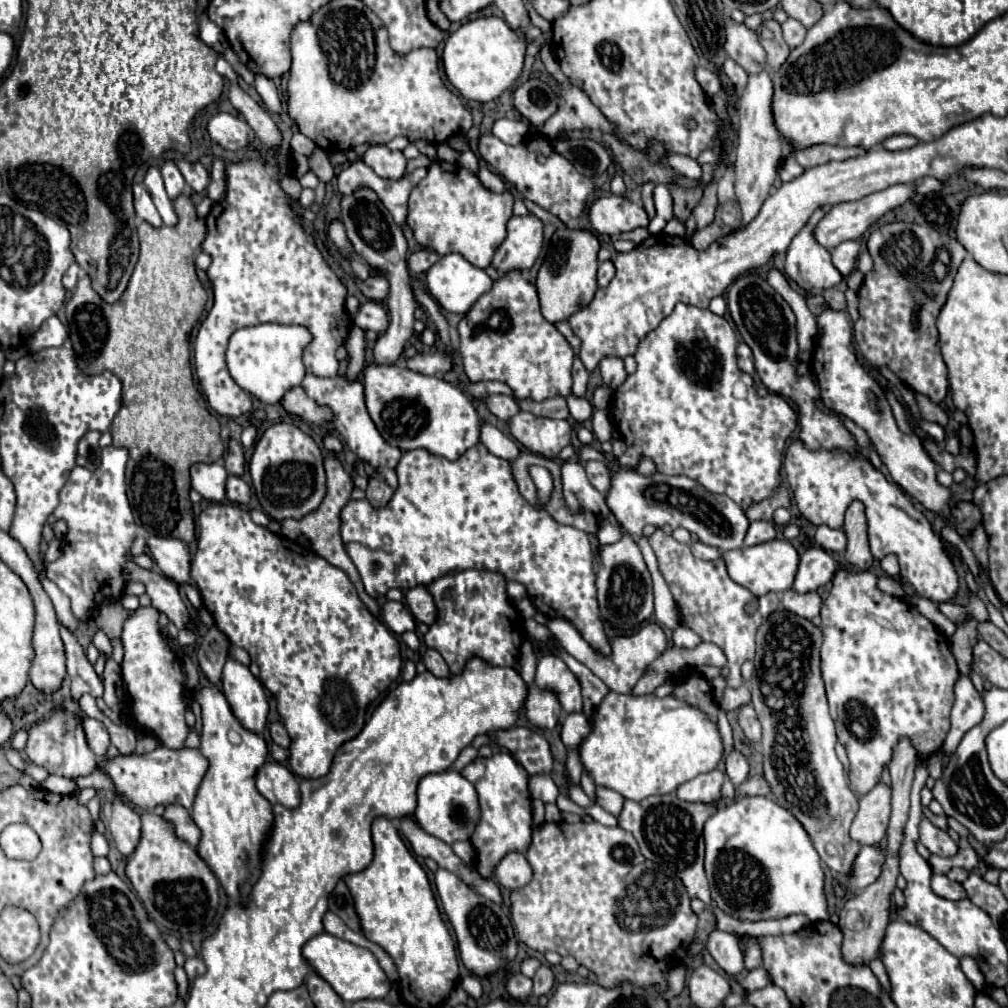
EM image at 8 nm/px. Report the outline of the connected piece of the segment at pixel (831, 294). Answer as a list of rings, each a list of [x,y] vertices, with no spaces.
[[[831,287],[831,289],[825,289],[823,291],[823,297],[825,297],[825,303],[833,309],[839,309],[839,311],[845,311],[847,309],[847,301],[845,301],[845,295],[843,291],[839,291],[837,287]]]

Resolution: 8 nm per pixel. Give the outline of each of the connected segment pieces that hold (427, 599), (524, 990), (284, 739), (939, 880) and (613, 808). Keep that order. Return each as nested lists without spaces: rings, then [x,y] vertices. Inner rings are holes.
[[[419,585],[419,587],[413,587],[405,593],[405,603],[409,607],[409,611],[413,613],[413,617],[425,625],[433,625],[435,623],[435,603],[431,599],[431,593]]]
[[[517,971],[517,973],[511,973],[511,977],[505,985],[505,991],[515,1001],[527,1001],[531,995],[531,987],[533,987],[533,979],[529,979],[521,971]]]
[[[271,723],[271,725],[269,725],[269,731],[271,731],[271,739],[273,739],[273,743],[281,745],[283,749],[287,749],[287,747],[289,747],[291,739],[289,739],[289,735],[287,735],[287,731],[285,731],[283,723]]]
[[[933,875],[933,881],[931,881],[931,887],[937,895],[945,897],[945,899],[963,899],[965,897],[965,891],[963,891],[963,885],[957,883],[957,881],[949,881],[945,875]]]
[[[597,787],[597,805],[601,805],[607,813],[619,817],[621,809],[623,809],[623,797],[613,791],[613,789],[605,789],[605,787]]]

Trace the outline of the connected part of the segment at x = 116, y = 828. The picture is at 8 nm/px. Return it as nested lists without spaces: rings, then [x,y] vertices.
[[[115,799],[113,801],[113,815],[111,815],[111,821],[109,821],[109,831],[113,835],[113,841],[115,841],[117,849],[123,855],[129,857],[131,851],[139,843],[141,815],[137,811],[133,811],[127,803]]]

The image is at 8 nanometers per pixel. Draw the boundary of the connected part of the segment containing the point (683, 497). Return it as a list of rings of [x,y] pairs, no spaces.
[[[619,467],[611,475],[611,487],[607,491],[605,503],[615,515],[615,519],[619,521],[619,525],[613,526],[611,533],[610,525],[600,525],[596,536],[601,543],[615,543],[621,539],[620,525],[637,541],[643,537],[645,525],[657,525],[657,527],[669,525],[671,529],[683,527],[689,533],[695,533],[699,541],[705,545],[713,545],[719,547],[721,551],[729,551],[743,547],[743,537],[749,527],[743,509],[727,495],[715,495],[689,477],[671,477],[659,471],[645,477],[637,469]]]

